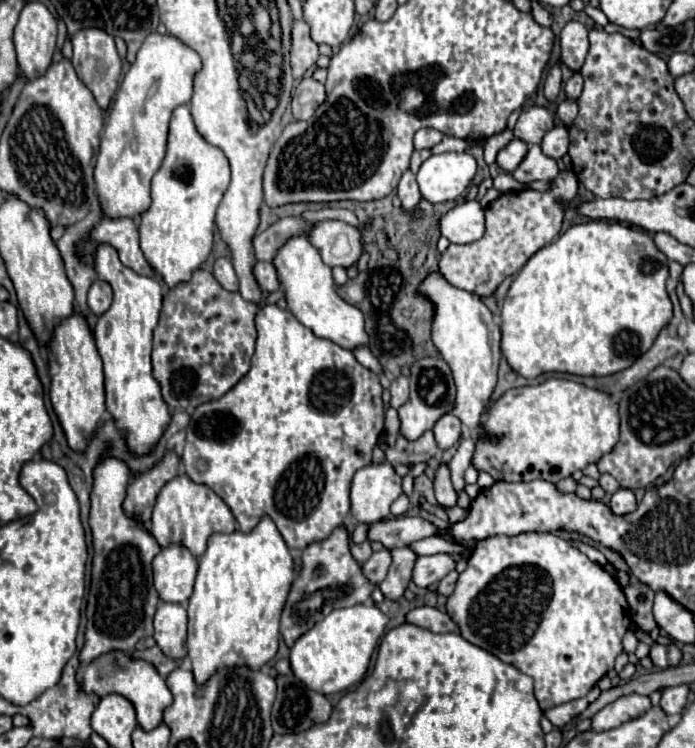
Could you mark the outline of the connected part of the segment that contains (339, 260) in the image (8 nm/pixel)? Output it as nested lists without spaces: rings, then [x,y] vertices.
[[[327,220],[315,224],[315,228],[309,234],[309,242],[319,250],[327,266],[349,268],[359,260],[363,252],[359,228],[339,220]]]

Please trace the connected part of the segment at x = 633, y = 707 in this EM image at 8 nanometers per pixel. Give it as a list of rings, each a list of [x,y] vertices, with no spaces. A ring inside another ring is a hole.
[[[627,694],[617,698],[615,702],[607,704],[593,716],[593,730],[603,732],[621,726],[623,722],[641,716],[645,710],[651,708],[651,700],[641,694]]]

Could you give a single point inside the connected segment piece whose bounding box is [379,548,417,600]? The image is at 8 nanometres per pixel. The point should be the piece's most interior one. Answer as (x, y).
(399, 575)

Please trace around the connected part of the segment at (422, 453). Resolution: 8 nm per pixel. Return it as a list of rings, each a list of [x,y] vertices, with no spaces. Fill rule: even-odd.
[[[425,432],[419,440],[413,440],[413,442],[405,440],[403,436],[397,436],[393,446],[386,444],[382,433],[378,445],[385,452],[385,458],[391,464],[405,464],[405,466],[413,466],[417,462],[427,462],[439,450],[437,442],[433,438],[433,432]]]

